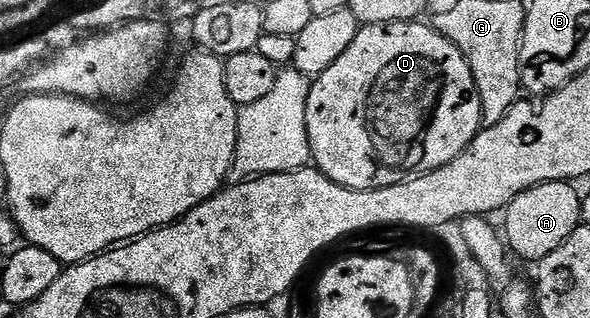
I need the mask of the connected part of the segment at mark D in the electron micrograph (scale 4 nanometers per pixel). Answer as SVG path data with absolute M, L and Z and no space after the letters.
M420 19L391 21L385 25L361 27L354 43L350 43L350 47L346 47L346 52L332 66L326 67L326 71L322 71L320 77L312 81L312 90L309 93L309 101L306 103L305 117L311 160L314 162L315 168L319 169L321 173L325 173L334 183L358 191L401 185L409 177L419 177L422 173L429 173L446 163L450 163L450 159L454 159L459 153L464 152L465 147L480 132L482 128L482 103L478 95L478 87L474 83L474 75L470 71L462 51L458 51L458 47L454 47L454 43L450 43L450 39L446 39L437 29L433 29L431 24L424 22L423 25L422 22L423 20Z

